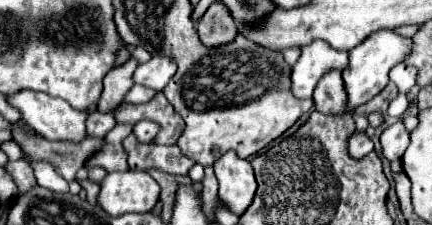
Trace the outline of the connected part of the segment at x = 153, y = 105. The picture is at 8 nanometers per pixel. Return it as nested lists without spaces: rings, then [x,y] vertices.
[[[157,92],[155,98],[145,102],[145,104],[131,106],[131,112],[147,112],[147,120],[159,124],[159,134],[151,140],[151,144],[173,146],[173,144],[177,144],[177,138],[181,136],[181,132],[185,128],[183,118],[167,102],[163,92]]]

